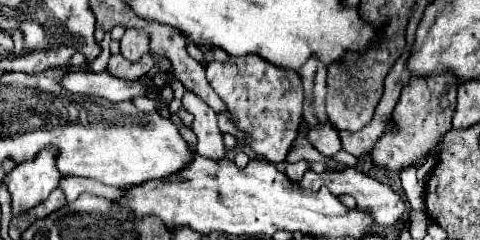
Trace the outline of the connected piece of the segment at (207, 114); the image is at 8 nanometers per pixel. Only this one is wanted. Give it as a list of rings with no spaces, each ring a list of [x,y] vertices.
[[[189,89],[183,95],[183,107],[195,115],[195,121],[191,125],[191,129],[195,131],[195,135],[199,139],[195,151],[199,151],[199,155],[209,157],[209,159],[223,159],[225,143],[223,143],[221,131],[217,127],[215,111],[205,107],[205,103],[201,103],[201,99],[197,99],[197,95],[193,95],[193,91],[189,91]]]

